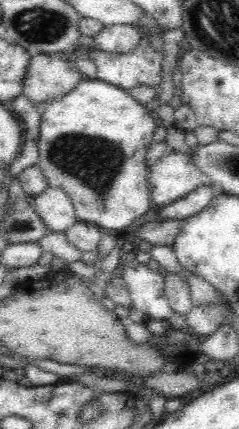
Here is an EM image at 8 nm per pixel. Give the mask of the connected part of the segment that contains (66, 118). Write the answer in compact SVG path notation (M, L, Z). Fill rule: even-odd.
M84 78L72 90L48 102L40 113L36 163L44 171L48 186L60 187L72 199L77 221L123 233L134 220L148 212L151 196L145 154L152 144L156 119L144 106L122 88L98 78Z

